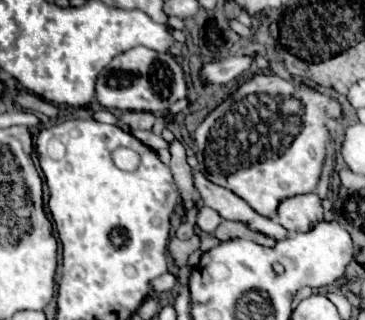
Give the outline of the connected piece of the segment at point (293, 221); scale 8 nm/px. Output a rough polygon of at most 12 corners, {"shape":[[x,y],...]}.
{"shape":[[314,193],[290,197],[278,207],[278,223],[308,233],[322,221]]}

